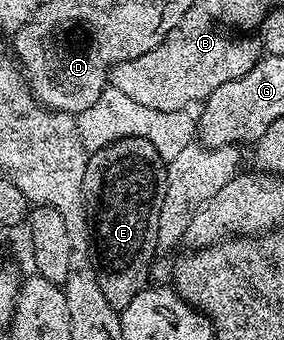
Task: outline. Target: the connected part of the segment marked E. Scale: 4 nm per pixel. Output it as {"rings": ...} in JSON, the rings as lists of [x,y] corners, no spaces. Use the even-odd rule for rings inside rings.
{"rings":[[[122,138],[104,148],[93,151],[86,159],[86,212],[92,227],[92,242],[96,247],[96,265],[100,292],[108,299],[112,308],[121,311],[141,290],[147,289],[150,278],[150,265],[154,253],[159,253],[158,229],[160,228],[160,208],[166,195],[167,162],[143,138]],[[138,186],[143,190],[142,202],[138,199]]]}

